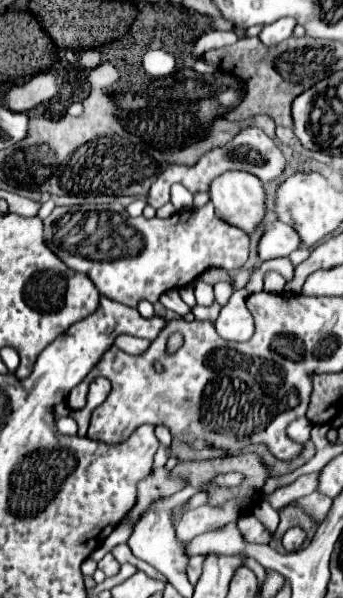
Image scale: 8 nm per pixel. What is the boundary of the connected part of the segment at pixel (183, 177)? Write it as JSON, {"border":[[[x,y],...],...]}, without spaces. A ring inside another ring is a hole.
{"border":[[[250,126],[250,128],[244,128],[232,142],[228,142],[228,146],[222,146],[204,154],[196,166],[168,166],[152,184],[148,192],[148,204],[154,208],[160,208],[166,202],[170,202],[170,186],[174,182],[180,182],[182,186],[186,186],[190,194],[198,194],[198,192],[208,192],[212,180],[218,178],[226,170],[244,170],[258,176],[262,182],[270,182],[278,178],[284,172],[284,168],[286,168],[286,158],[280,146],[270,136],[266,136],[264,130]]]}

